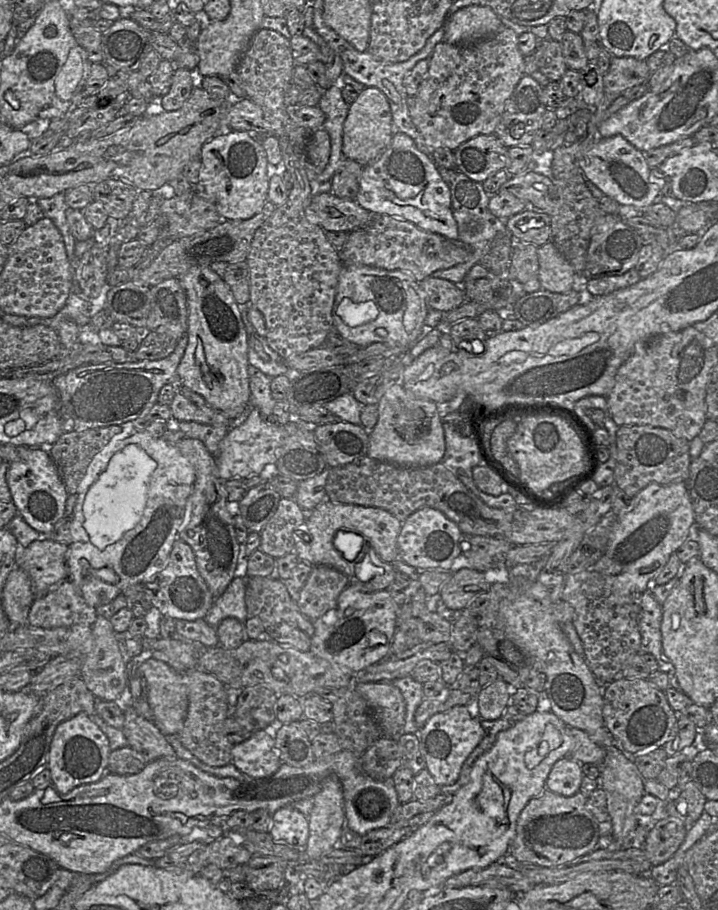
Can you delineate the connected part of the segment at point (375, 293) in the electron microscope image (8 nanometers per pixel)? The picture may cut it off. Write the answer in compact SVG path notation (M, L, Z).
M343 266L338 279L332 316L340 336L359 347L381 342L412 346L425 334L425 292L409 273L372 266Z

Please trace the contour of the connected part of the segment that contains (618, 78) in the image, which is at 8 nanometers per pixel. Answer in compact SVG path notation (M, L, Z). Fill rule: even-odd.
M612 57L608 71L603 76L605 94L621 94L647 83L651 72L646 61L634 57Z

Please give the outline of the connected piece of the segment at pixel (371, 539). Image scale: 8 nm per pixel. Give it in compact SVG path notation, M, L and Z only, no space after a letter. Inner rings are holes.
M325 499L311 512L307 513L305 523L296 531L294 552L300 561L307 562L312 566L325 565L332 567L349 578L356 575L355 567L360 563L346 560L334 547L333 539L337 531L351 531L361 535L383 562L393 563L399 558L397 537L401 525L401 521L384 509L333 503Z

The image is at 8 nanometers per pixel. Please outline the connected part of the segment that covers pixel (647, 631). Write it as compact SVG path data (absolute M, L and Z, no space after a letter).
M646 590L640 596L638 596L638 603L640 605L640 653L653 655L658 665L658 671L667 675L670 687L682 692L677 681L675 668L663 654L662 650L662 607L656 601L653 593L650 590Z

